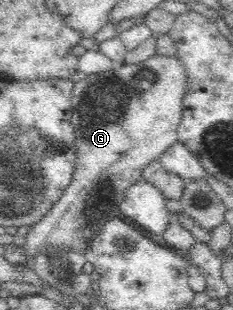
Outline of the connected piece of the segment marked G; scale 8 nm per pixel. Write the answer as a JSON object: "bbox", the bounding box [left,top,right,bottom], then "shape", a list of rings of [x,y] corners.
{"bbox":[16,53,186,269],"shape":[[[158,53],[138,65],[111,67],[109,71],[96,73],[75,83],[72,91],[71,125],[75,130],[75,170],[70,185],[63,196],[38,223],[30,226],[25,235],[23,248],[28,263],[16,265],[20,269],[29,267],[35,255],[44,247],[68,247],[72,251],[85,253],[88,241],[98,233],[110,218],[121,218],[120,203],[123,191],[135,181],[142,180],[143,169],[177,143],[177,132],[183,115],[183,98],[186,94],[186,71],[180,58],[164,57]]]}

